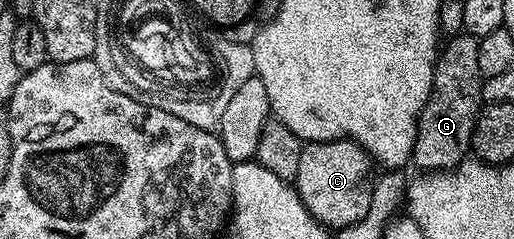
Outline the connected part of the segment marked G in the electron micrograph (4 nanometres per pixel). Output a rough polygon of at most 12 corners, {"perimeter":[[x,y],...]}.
{"perimeter":[[478,37],[437,53],[412,163],[450,171],[483,107]]}

